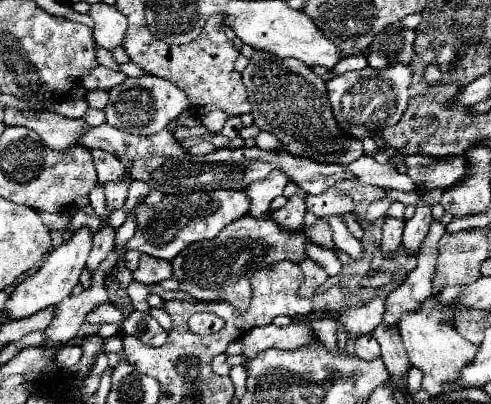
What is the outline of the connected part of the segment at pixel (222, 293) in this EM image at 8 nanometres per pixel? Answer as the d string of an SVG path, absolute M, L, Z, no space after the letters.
M242 216L240 220L228 224L216 238L190 244L184 248L184 252L178 252L178 256L172 260L174 274L170 280L162 282L166 290L184 290L192 298L202 302L230 302L238 314L242 314L250 306L250 280L252 272L276 264L282 260L300 262L306 258L304 248L306 236L298 232L298 236L288 236L286 232L280 232L268 216L264 220L252 220L252 216Z

